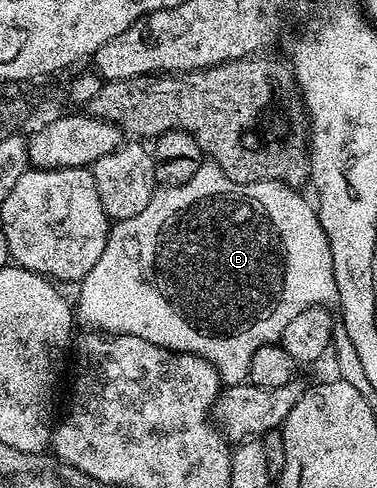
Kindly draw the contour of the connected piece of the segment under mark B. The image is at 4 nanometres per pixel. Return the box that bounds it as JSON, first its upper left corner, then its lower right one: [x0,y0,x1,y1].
[76,163,338,387]

